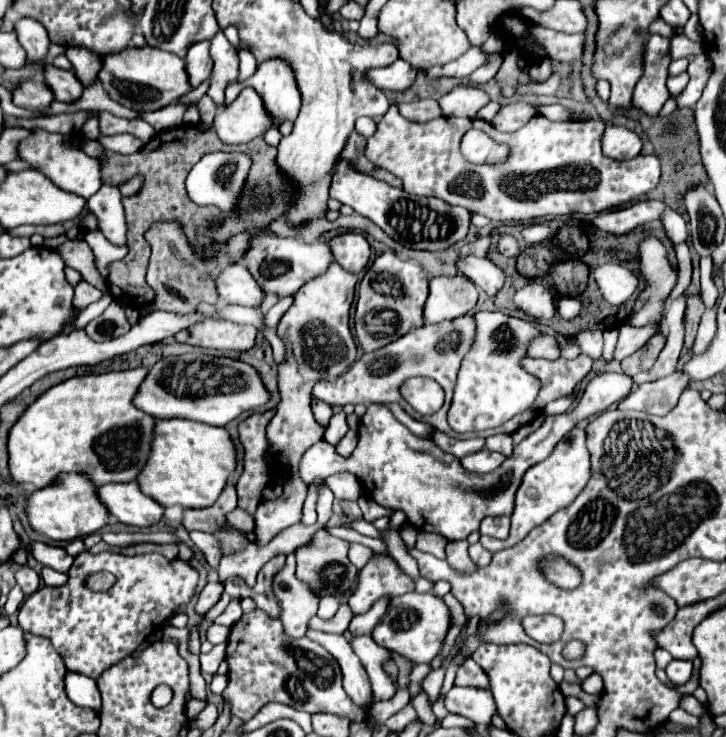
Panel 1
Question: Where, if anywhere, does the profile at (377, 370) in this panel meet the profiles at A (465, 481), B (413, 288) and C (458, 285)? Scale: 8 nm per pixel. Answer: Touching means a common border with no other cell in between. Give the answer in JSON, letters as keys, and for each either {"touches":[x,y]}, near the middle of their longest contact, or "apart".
{"A":{"touches":[374,403]},"B":{"touches":[395,340]},"C":{"touches":[445,319]}}

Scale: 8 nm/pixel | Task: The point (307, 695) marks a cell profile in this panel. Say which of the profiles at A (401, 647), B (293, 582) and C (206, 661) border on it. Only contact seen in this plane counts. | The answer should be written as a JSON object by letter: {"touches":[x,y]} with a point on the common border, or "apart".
{"A":"apart","B":{"touches":[288,633]},"C":{"touches":[224,650]}}

